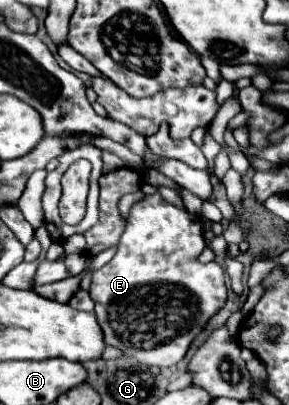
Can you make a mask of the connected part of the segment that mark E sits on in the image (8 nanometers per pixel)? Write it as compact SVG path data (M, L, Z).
M159 193L145 195L141 201L133 203L115 257L91 275L89 295L95 301L95 315L103 331L105 345L121 349L123 355L133 357L147 367L171 367L185 357L195 335L227 299L223 267L215 261L205 265L197 261L199 253L205 249L203 233L205 229L199 215L175 207Z

